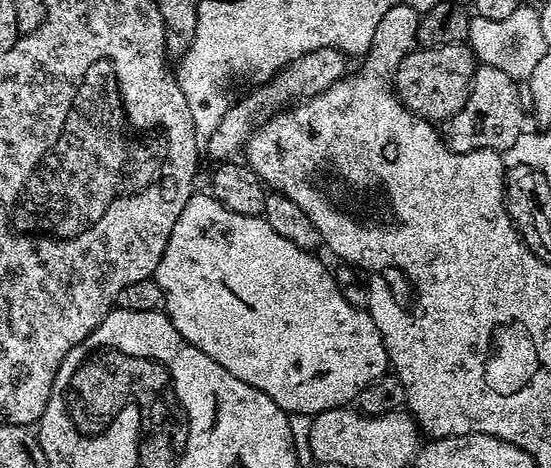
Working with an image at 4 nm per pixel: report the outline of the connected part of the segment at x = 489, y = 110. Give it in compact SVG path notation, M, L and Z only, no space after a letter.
M478 65L476 69L474 69L473 72L473 83L471 84L471 88L469 89L469 95L467 96L467 100L463 104L463 108L461 109L458 114L454 114L451 119L451 125L453 125L453 130L457 134L462 134L465 138L478 138L480 145L485 148L506 148L513 144L515 142L515 138L521 134L523 131L523 127L526 125L525 122L525 116L527 120L527 114L525 111L525 114L523 111L521 111L521 98L523 102L523 94L521 91L521 94L519 91L517 91L517 82L515 79L512 78L511 75L508 74L507 71L501 70L502 67L500 65L495 66L489 66L489 65Z

